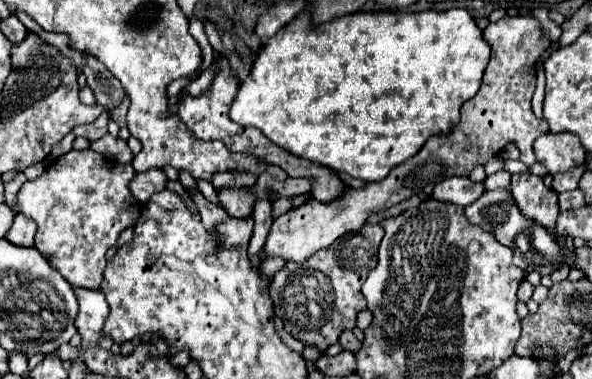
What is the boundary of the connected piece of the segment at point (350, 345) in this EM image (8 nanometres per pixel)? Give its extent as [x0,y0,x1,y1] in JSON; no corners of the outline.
[341,331,361,353]

